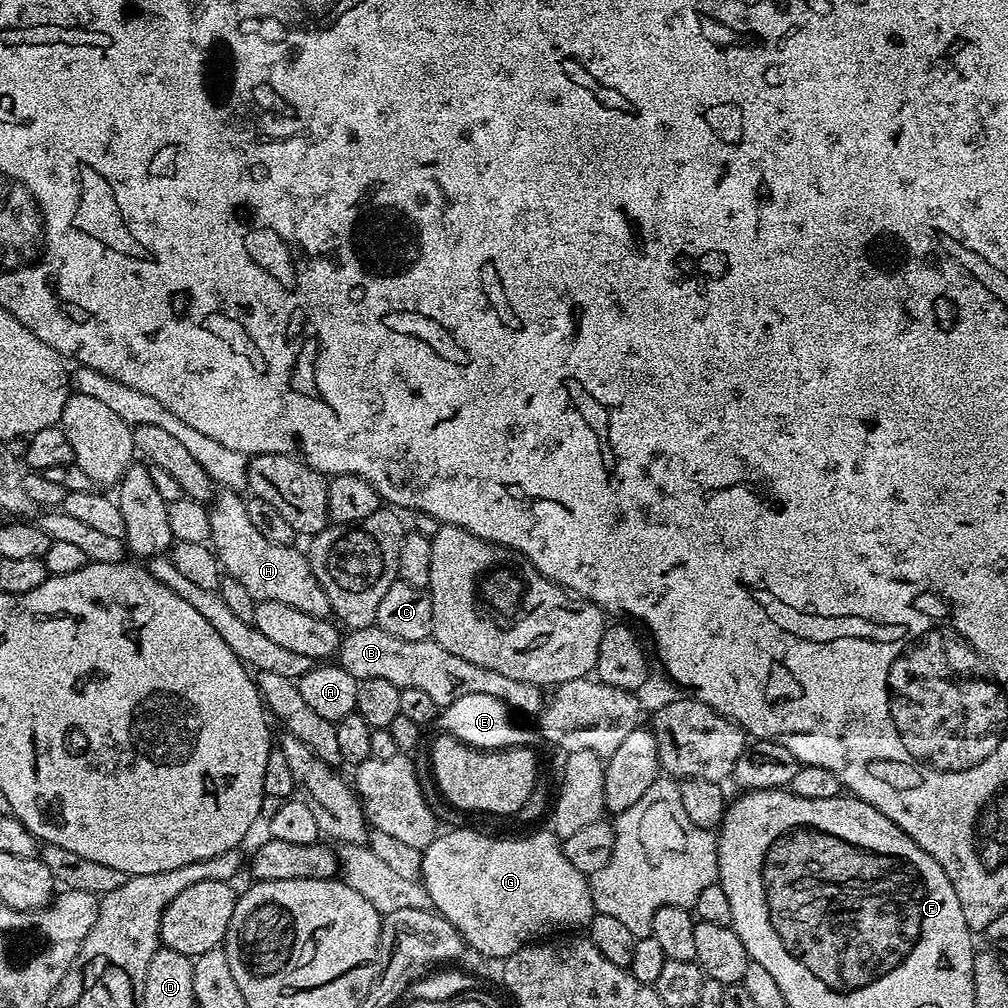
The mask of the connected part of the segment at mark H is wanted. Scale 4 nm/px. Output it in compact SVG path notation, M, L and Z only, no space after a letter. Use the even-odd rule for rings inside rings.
M220 490L215 493L210 504L210 530L212 539L210 547L216 553L221 569L227 575L238 578L246 590L257 601L269 600L282 602L286 606L294 606L306 614L328 616L330 609L328 599L318 582L314 578L312 568L308 564L308 557L296 546L275 544L270 542L250 522L248 505L245 497L238 492Z

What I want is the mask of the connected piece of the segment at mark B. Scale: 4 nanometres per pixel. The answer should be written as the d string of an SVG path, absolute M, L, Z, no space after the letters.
M375 626L351 629L341 639L338 663L357 682L382 678L392 682L398 689L423 690L429 698L434 698L434 702L441 709L450 702L458 702L458 698L466 698L466 694L490 694L490 698L498 698L503 704L508 705L513 713L524 718L536 718L539 717L546 703L546 696L540 693L543 692L541 685L518 682L518 678L506 678L506 674L498 674L498 670L486 670L486 666L474 666L474 662L466 662L466 658L458 658L458 654L450 654L450 650L442 650L442 646L438 646L438 642L434 639L406 642L406 638L394 638L394 634L386 634L386 630Z

